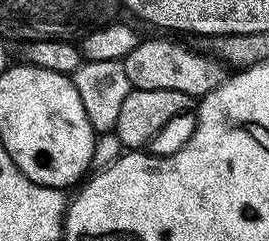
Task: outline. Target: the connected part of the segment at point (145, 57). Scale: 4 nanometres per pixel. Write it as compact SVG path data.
M142 38L139 45L135 45L135 49L131 49L131 53L127 53L124 59L126 67L127 80L133 89L175 89L175 93L183 93L190 97L200 97L211 93L227 78L227 68L220 59L199 51L194 51L192 46L176 43L173 39L149 39Z

